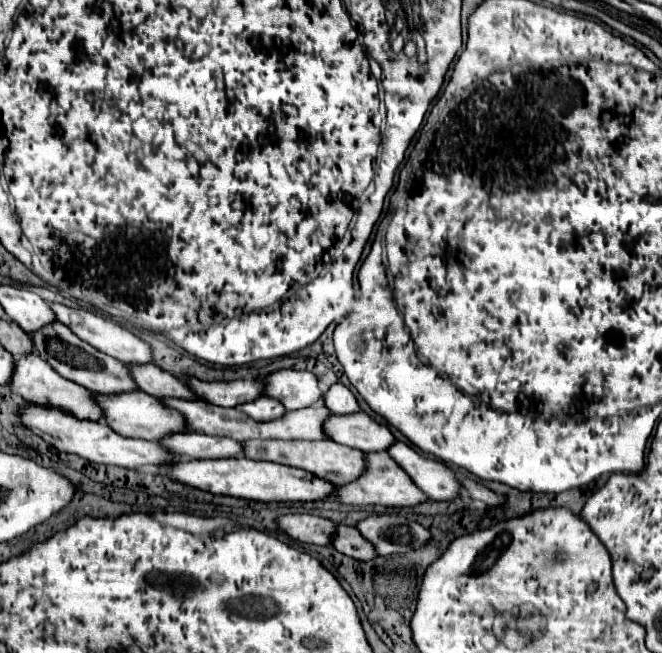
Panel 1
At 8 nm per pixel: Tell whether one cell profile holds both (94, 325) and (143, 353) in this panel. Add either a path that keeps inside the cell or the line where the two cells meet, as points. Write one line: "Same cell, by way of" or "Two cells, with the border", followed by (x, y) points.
Same cell, by way of (120, 340)

